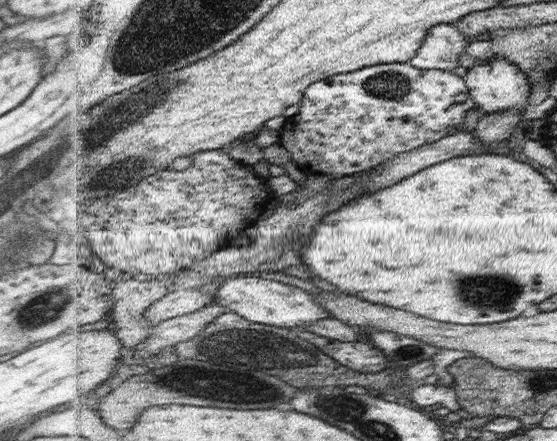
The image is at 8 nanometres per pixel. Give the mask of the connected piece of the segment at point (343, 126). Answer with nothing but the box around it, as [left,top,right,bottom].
[281,62,477,178]

